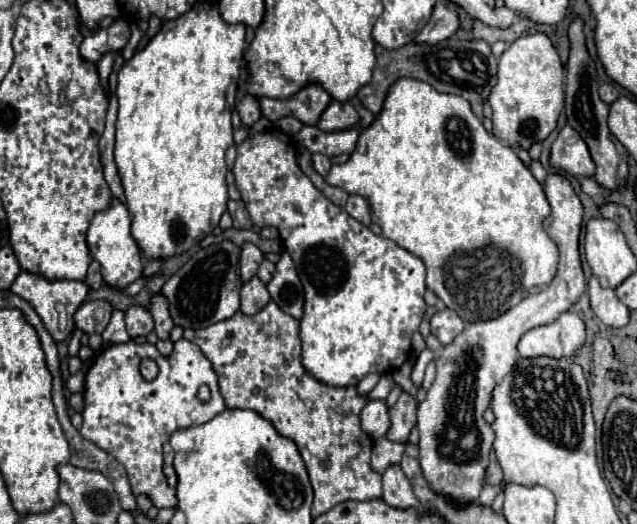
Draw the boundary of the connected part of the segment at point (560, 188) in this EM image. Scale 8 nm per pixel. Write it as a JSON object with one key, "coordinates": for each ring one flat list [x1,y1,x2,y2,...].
{"coordinates":[[548,172,546,182,544,182,544,192,546,198,552,206,550,216,544,220,544,230,548,232,548,236,558,244,560,250,560,264,558,264,558,272,554,276,554,280,542,288,536,294,528,294,520,304,516,304,514,308,510,308,508,312,504,312,498,318,492,320,484,320,484,322,472,322,464,328,464,332,460,332,460,336,456,336,456,340,452,340,452,344,444,346,440,358,436,360,436,380,432,382,424,402,418,404,418,432,420,432,420,466,422,472,426,476,426,480,430,482,432,490,436,490,436,494,446,494,456,502,474,502,478,500,482,488,484,488,484,478,486,478,486,470,488,470,488,462,490,462,490,450,492,450,492,442,494,442,494,432,490,428,488,422,484,422,482,412,488,408,490,404,490,394,494,390,494,386,512,370,512,366,518,360,518,352,516,352,516,344,522,338,524,332,542,326,542,324,550,324,552,320,556,320,562,312,566,312,586,290,586,278,582,274,582,266,580,266,580,250,578,250,578,236,580,236,580,224,582,224,582,204,580,198,576,196,570,180,562,174,556,172]]}

